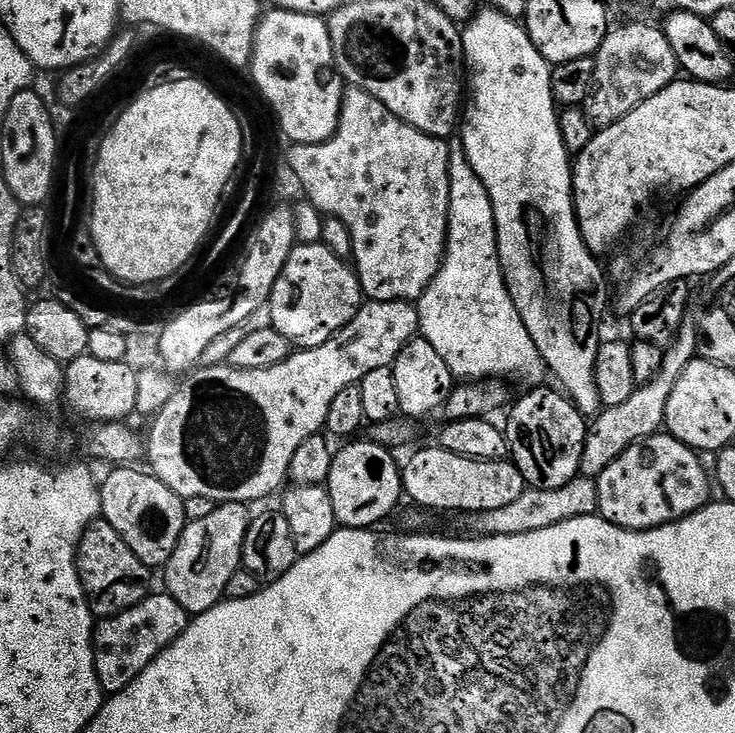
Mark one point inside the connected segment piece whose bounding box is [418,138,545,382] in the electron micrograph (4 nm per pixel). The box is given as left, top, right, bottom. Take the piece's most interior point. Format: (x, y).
(479, 335)

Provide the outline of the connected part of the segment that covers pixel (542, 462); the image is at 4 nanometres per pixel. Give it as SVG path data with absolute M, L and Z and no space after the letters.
M536 388L524 395L508 416L508 451L528 488L556 490L580 476L589 421L561 391Z

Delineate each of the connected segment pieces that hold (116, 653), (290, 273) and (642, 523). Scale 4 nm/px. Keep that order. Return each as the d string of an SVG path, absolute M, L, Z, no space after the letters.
M161 594L149 595L142 607L131 608L129 612L123 612L121 616L114 616L103 621L104 624L95 629L94 647L97 653L102 654L108 660L121 660L128 664L125 668L99 669L100 683L104 686L105 693L122 691L126 685L144 673L144 665L152 663L163 649L169 648L186 627L186 613L174 597Z
M323 242L297 243L278 282L274 282L271 327L292 341L297 349L317 348L356 317L361 303L360 279L347 259L339 257Z
M657 434L655 436L647 436L644 440L639 440L634 446L630 446L618 457L614 462L610 462L610 466L606 466L606 470L596 480L599 515L610 521L614 526L619 528L628 528L632 532L644 532L648 528L657 528L663 524L672 524L676 520L681 520L684 516L688 516L692 512L696 512L699 508L705 507L710 500L710 473L704 469L701 457L695 448L688 448L680 440L667 434Z

